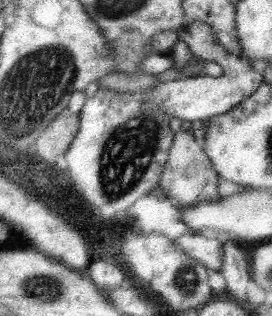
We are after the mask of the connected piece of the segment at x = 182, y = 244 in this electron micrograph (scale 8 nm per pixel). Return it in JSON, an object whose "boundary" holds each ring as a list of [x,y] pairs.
{"boundary":[[[186,232],[173,242],[182,253],[208,270],[219,271],[222,267],[223,238],[211,239],[195,232]]]}

